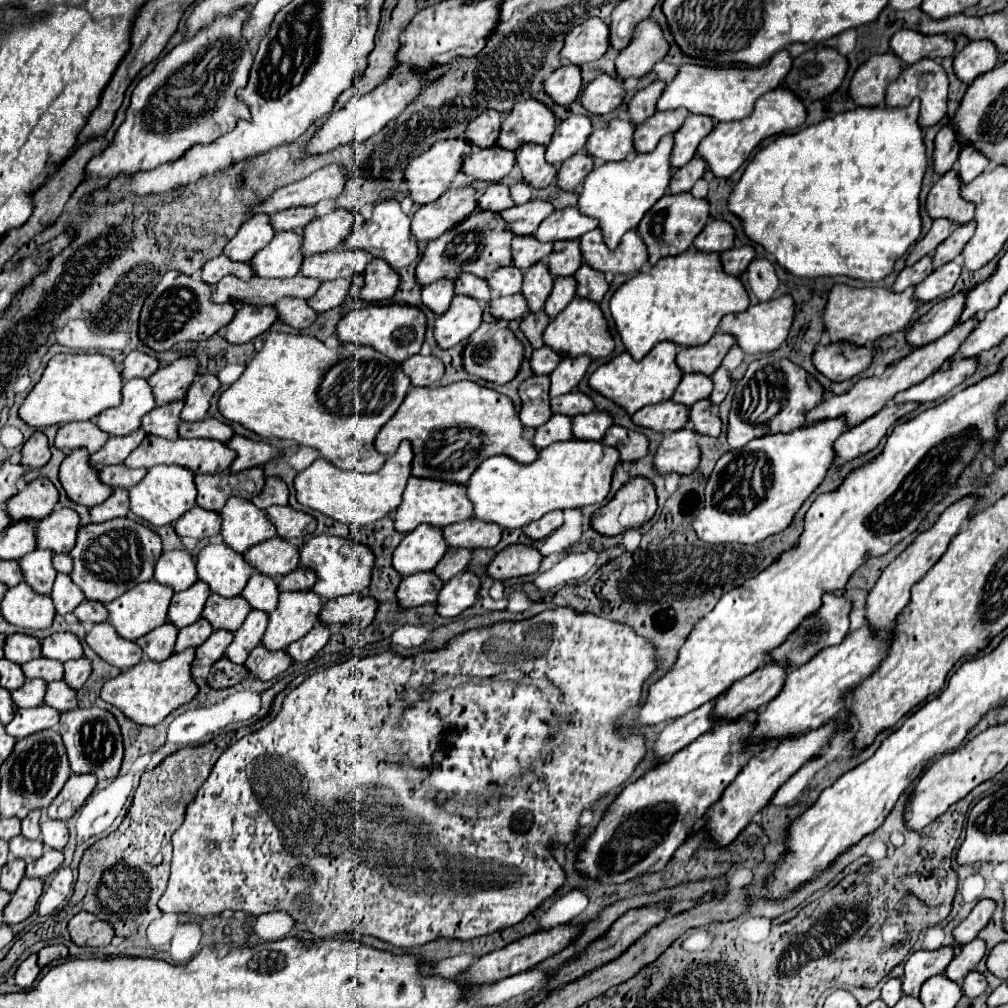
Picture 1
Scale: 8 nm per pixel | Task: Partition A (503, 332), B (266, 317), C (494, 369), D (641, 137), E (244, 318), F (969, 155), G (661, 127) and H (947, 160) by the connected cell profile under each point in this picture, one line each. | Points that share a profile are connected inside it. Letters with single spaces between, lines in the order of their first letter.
A C
B E
D G
F
H

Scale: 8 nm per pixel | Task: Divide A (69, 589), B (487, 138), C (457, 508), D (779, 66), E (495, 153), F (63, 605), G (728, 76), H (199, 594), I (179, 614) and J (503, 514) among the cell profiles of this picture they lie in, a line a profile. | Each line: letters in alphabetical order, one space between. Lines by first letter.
A F
B
C
D G
E
H I
J

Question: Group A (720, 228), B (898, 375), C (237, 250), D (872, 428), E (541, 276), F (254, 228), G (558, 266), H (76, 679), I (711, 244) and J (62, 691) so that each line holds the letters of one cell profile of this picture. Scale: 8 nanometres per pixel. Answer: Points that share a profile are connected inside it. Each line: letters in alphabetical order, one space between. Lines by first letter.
A I
B
C F
D
E
G
H
J

